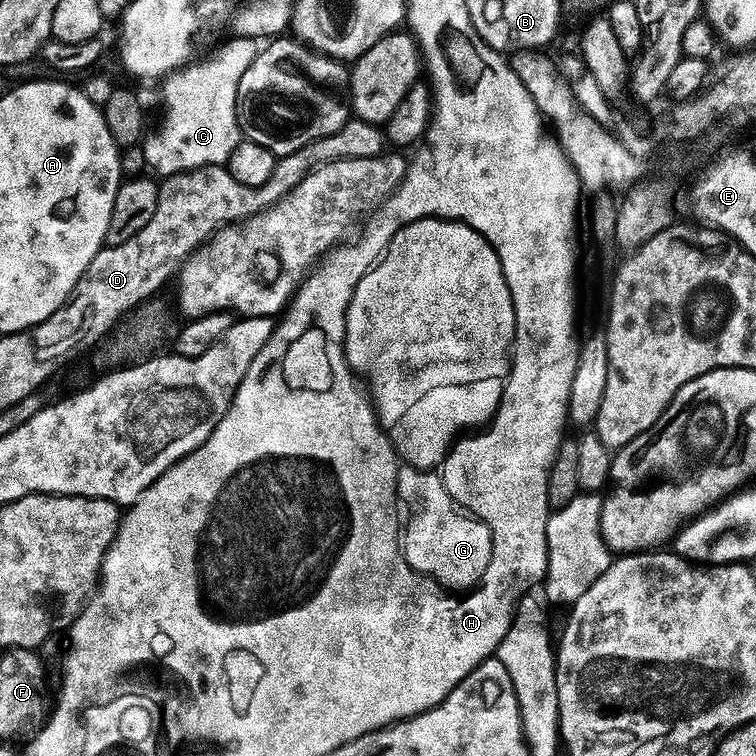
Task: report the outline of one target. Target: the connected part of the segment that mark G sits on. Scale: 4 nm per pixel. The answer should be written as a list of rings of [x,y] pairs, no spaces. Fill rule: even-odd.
[[[407,464],[397,469],[397,499],[408,510],[408,520],[406,516],[402,532],[401,552],[407,562],[436,574],[446,584],[452,584],[456,592],[464,592],[476,586],[476,576],[485,573],[492,553],[491,542],[488,542],[488,534],[482,526],[458,516],[456,508],[452,506],[453,497],[438,484],[441,478],[435,471],[420,470]]]

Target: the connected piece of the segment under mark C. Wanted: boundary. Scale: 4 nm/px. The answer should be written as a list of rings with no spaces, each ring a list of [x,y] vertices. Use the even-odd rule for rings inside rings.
[[[263,36],[239,37],[216,58],[196,66],[185,66],[163,81],[165,120],[160,124],[160,133],[148,136],[142,144],[145,165],[153,168],[151,171],[157,177],[173,176],[211,164],[227,165],[234,146],[242,139],[236,117],[238,82],[242,82],[242,74],[246,74],[250,62],[254,62],[265,43]]]

